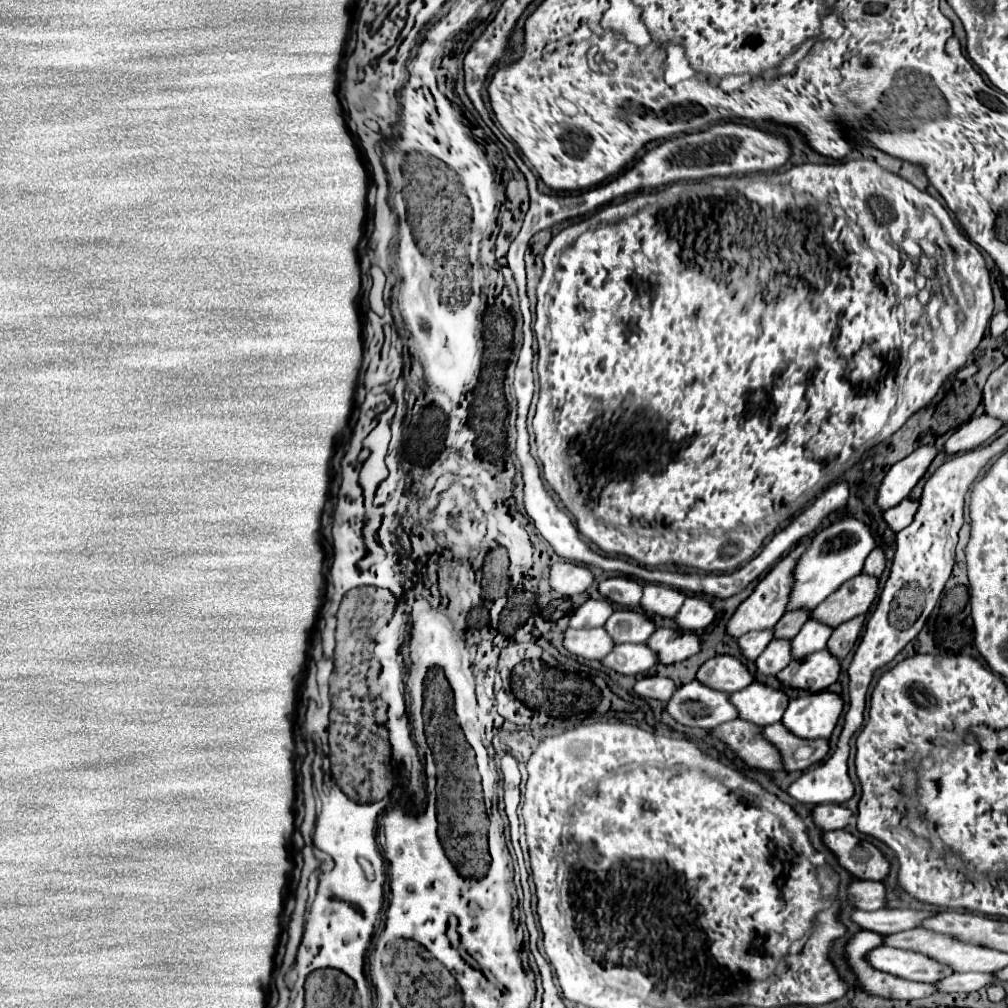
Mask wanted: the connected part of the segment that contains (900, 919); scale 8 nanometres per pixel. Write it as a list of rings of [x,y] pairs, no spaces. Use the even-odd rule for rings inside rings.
[[[877,909],[877,911],[853,911],[851,921],[865,931],[891,935],[913,929],[917,927],[917,923],[921,923],[931,915],[933,913],[913,911],[913,909]]]

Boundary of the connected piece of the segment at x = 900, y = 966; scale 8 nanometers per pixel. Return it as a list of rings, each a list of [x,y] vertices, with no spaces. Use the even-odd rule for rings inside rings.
[[[875,947],[865,955],[865,961],[877,971],[885,971],[889,975],[919,983],[933,983],[953,973],[949,967],[935,963],[933,959],[921,953],[893,947]]]

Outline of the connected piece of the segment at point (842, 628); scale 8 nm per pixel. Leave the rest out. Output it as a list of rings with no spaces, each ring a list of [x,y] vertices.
[[[863,615],[861,617],[855,617],[843,625],[839,625],[833,635],[829,637],[829,643],[827,643],[827,651],[831,651],[831,655],[835,655],[837,659],[843,659],[855,645],[857,637],[859,637],[859,631],[861,631],[861,625],[863,625]]]

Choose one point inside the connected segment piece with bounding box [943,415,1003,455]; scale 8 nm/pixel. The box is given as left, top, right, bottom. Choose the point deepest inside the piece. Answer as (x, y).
(977, 431)

